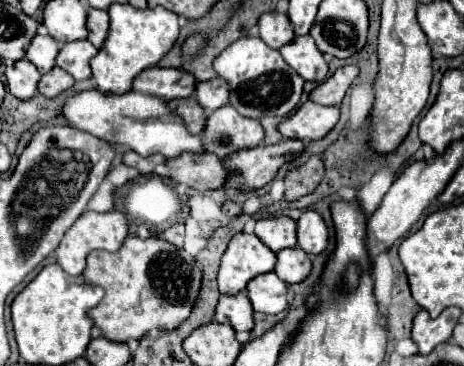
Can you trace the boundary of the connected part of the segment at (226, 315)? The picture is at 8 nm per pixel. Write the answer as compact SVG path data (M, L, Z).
M239 292L237 296L221 294L215 308L215 320L231 324L235 332L249 332L253 328L253 308L247 294L245 292Z

